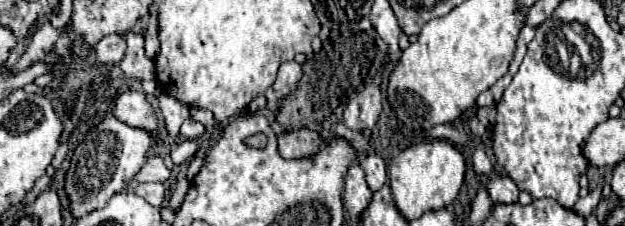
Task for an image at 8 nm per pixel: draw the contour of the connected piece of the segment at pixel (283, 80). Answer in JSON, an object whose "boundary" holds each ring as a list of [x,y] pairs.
{"boundary":[[[289,60],[289,62],[283,62],[281,68],[279,68],[279,74],[277,74],[277,80],[273,86],[267,88],[265,96],[271,104],[275,104],[277,100],[281,100],[283,96],[291,94],[297,86],[301,78],[301,66],[295,62],[295,60]]]}

